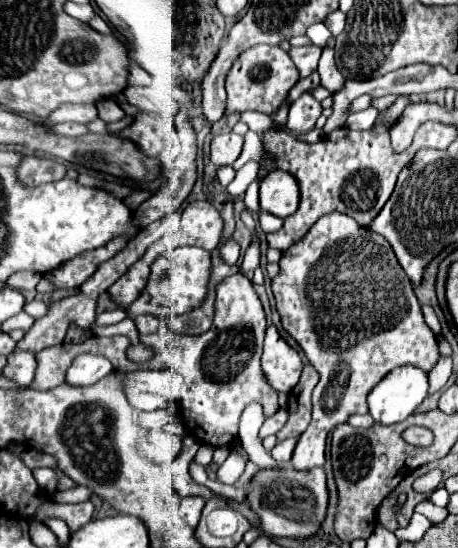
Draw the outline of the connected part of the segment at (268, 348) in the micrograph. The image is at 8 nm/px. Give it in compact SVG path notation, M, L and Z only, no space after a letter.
M274 325L265 333L261 366L269 384L279 392L289 392L299 382L303 370L301 355L287 344Z

